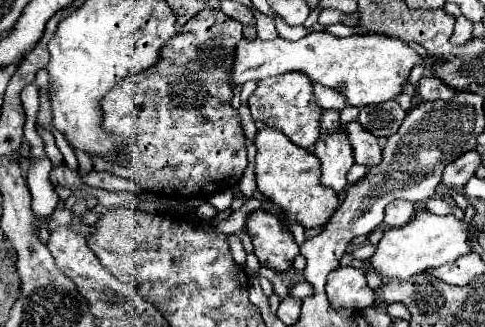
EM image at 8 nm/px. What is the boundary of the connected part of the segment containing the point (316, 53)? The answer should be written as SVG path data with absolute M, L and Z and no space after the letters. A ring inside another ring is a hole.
M310 32L298 42L290 42L284 38L276 38L264 42L260 38L246 40L242 38L236 48L236 60L232 68L234 86L240 86L248 80L262 80L268 76L278 76L286 72L302 72L312 82L322 82L328 88L342 92L352 106L368 106L382 104L386 100L394 100L402 86L408 82L408 74L414 66L434 66L444 58L420 58L416 50L412 50L406 42L388 38L382 34L366 34L366 36L350 36L338 38L328 32Z

